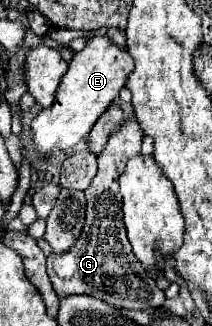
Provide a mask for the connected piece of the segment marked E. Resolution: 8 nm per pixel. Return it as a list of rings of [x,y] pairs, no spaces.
[[[93,36],[81,52],[73,54],[69,70],[61,78],[51,108],[41,110],[31,122],[31,140],[41,158],[75,148],[79,142],[89,140],[89,132],[109,104],[119,96],[125,76],[133,70],[131,56],[109,42],[107,36]]]

